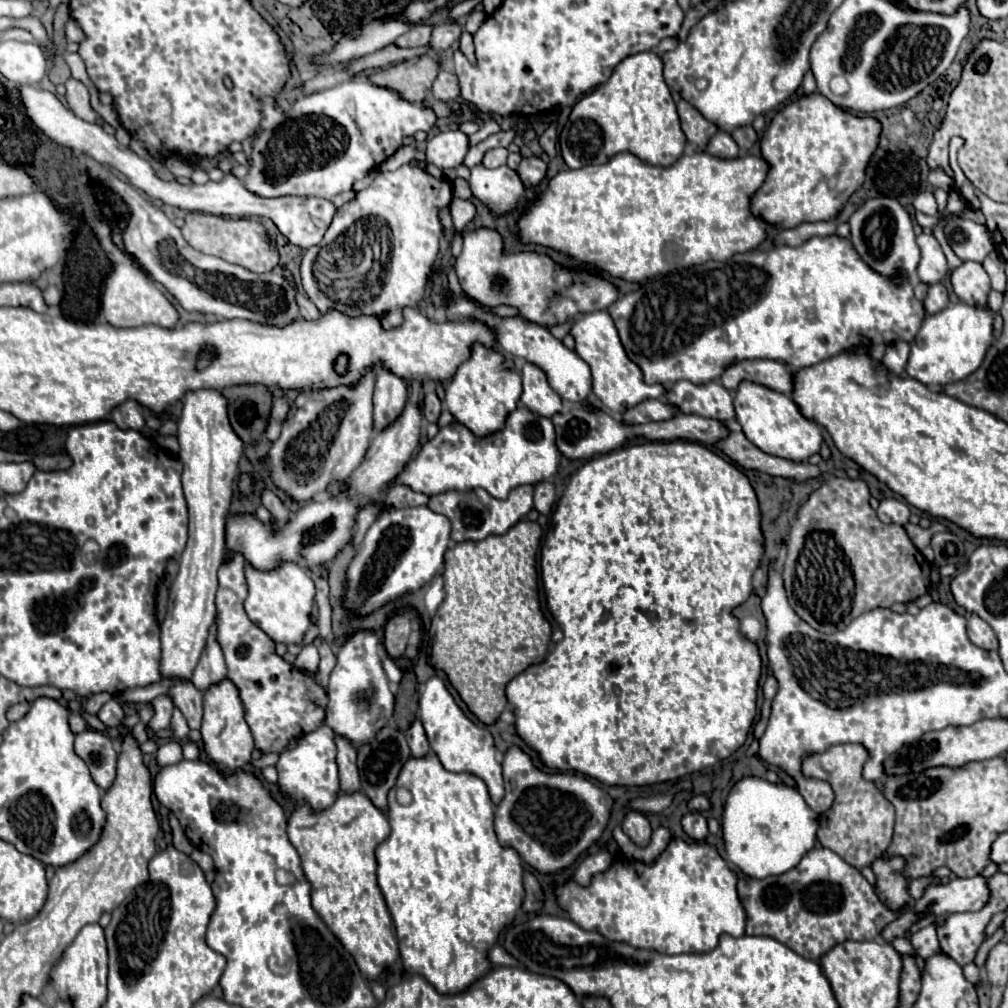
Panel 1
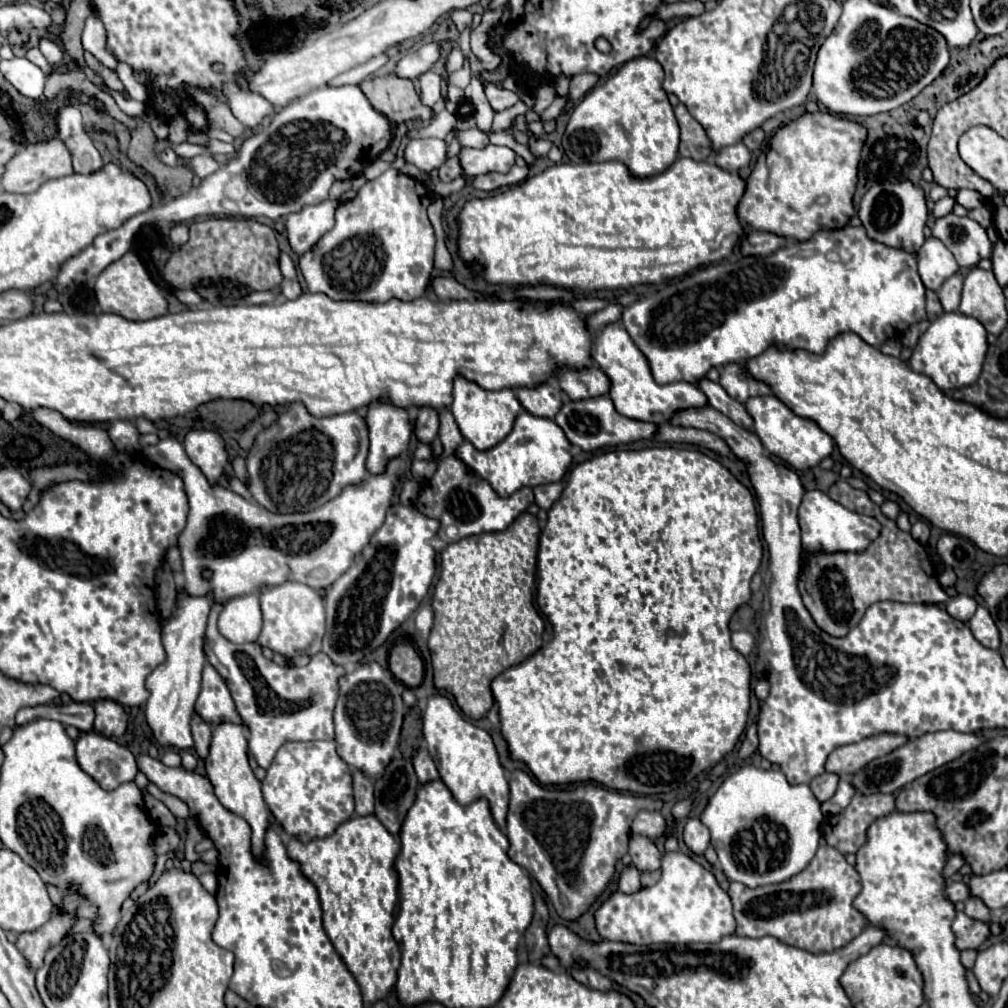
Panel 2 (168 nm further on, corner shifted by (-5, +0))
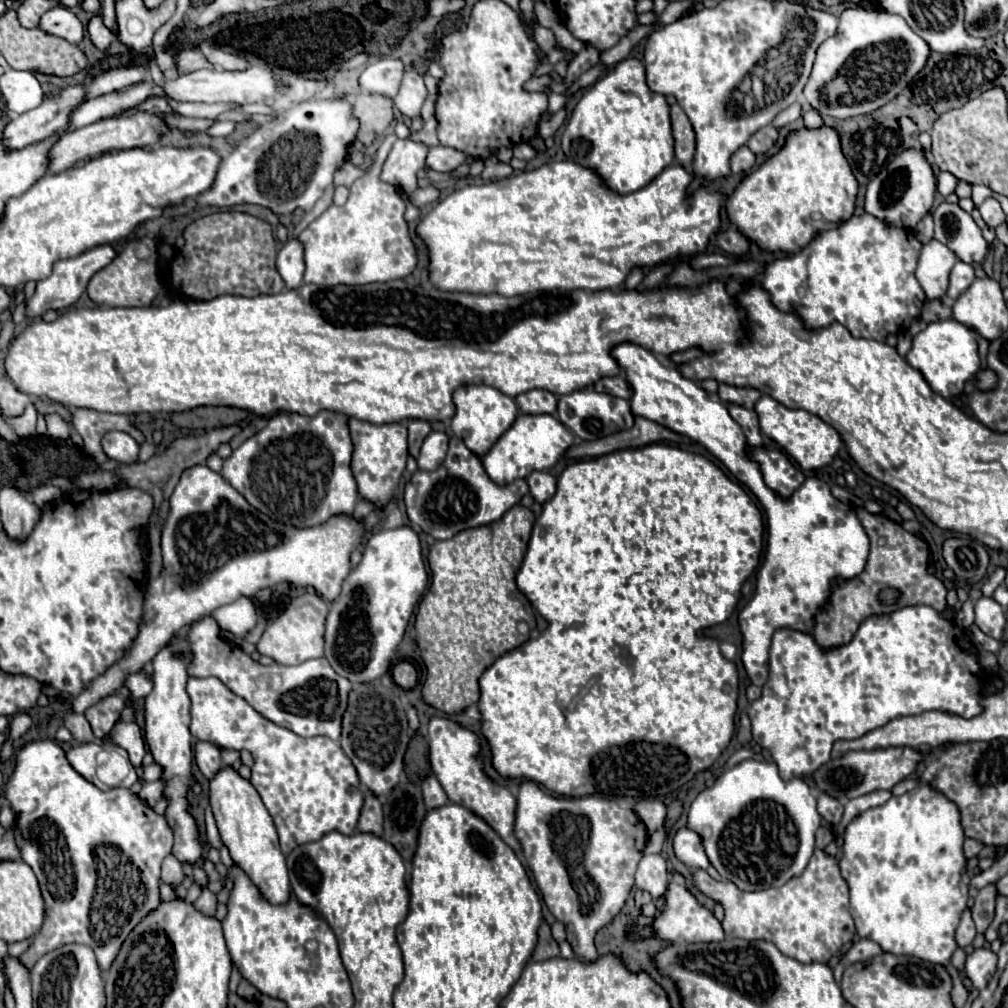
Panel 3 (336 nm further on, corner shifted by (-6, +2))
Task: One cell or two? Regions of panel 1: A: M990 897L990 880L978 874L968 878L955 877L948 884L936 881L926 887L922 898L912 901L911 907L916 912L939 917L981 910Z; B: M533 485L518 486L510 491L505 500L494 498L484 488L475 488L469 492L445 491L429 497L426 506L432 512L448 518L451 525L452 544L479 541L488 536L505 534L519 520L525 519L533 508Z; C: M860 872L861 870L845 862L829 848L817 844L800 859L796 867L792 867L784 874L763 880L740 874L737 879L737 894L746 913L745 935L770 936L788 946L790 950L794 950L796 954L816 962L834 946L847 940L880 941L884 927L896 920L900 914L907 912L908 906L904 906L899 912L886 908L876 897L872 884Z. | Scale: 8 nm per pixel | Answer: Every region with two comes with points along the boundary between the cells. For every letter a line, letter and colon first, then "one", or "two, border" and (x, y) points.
A: one
B: one
C: one

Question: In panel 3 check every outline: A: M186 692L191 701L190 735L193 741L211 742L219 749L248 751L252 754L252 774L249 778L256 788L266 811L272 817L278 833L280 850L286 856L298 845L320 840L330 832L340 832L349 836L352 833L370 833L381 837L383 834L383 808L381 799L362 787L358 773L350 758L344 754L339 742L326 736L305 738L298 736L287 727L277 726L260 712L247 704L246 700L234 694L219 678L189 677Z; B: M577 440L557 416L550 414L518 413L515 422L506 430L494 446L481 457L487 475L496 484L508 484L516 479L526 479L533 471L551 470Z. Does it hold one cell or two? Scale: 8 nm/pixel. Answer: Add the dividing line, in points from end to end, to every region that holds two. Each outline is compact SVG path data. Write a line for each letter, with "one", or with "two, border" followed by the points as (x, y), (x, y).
A: two, border (364, 789), (363, 803), (356, 822), (356, 831)
B: one

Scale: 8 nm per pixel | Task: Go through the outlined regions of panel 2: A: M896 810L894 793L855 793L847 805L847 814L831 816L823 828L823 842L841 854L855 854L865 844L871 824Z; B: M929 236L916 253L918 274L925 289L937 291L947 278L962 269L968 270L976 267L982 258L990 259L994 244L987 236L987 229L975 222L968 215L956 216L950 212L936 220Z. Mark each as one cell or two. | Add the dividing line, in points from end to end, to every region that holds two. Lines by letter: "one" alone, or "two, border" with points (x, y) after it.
A: one
B: two, border (932, 234), (952, 254), (961, 269)

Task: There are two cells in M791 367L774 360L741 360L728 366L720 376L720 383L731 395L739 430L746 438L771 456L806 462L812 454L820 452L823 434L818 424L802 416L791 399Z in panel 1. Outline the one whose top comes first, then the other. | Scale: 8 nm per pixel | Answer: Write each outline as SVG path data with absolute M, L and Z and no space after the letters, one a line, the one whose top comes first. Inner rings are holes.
M768 359L741 360L728 366L728 369L721 374L719 381L731 395L736 393L740 383L749 381L766 386L776 393L791 396L792 371L791 367L787 367L779 361Z
M743 381L733 395L733 405L739 430L766 454L806 462L812 454L820 452L823 441L821 427L802 416L791 396L776 393L755 382Z

